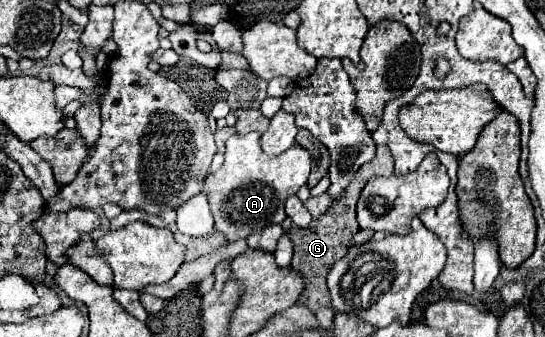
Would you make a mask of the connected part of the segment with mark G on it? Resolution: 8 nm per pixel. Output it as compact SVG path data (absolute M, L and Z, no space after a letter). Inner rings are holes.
M377 146L377 156L371 162L363 164L359 172L355 172L355 176L349 182L349 186L343 190L343 194L339 198L335 198L331 202L331 206L327 208L325 214L321 214L319 218L311 220L311 224L307 228L299 228L295 224L289 228L287 236L291 238L293 248L295 248L291 266L295 266L295 272L299 270L299 274L305 280L305 290L303 290L303 294L297 300L299 306L305 306L311 312L317 312L321 306L325 306L327 302L331 302L329 290L327 290L327 284L325 284L325 278L327 278L331 266L347 252L349 240L359 230L359 224L355 220L355 206L357 206L359 194L361 194L363 186L367 184L367 180L371 176L391 176L391 174L393 174L393 156L387 150L387 146Z

